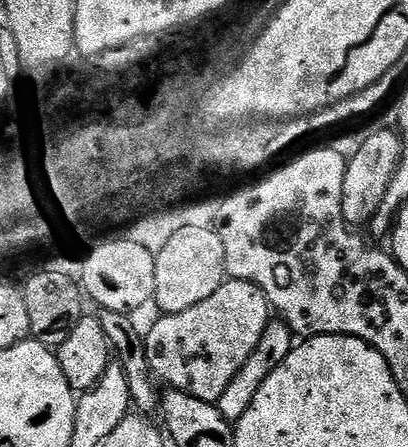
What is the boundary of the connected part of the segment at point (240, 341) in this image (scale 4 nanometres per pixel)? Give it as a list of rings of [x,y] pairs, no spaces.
[[[227,279],[226,283],[220,286],[220,290],[212,294],[212,298],[204,298],[204,302],[191,306],[180,314],[159,315],[157,319],[158,321],[144,332],[151,373],[161,383],[163,380],[167,389],[192,394],[192,398],[200,398],[212,404],[217,402],[220,394],[224,394],[228,382],[232,382],[232,378],[240,374],[240,366],[248,362],[252,350],[260,346],[260,338],[272,319],[272,309],[266,295],[252,282]]]

